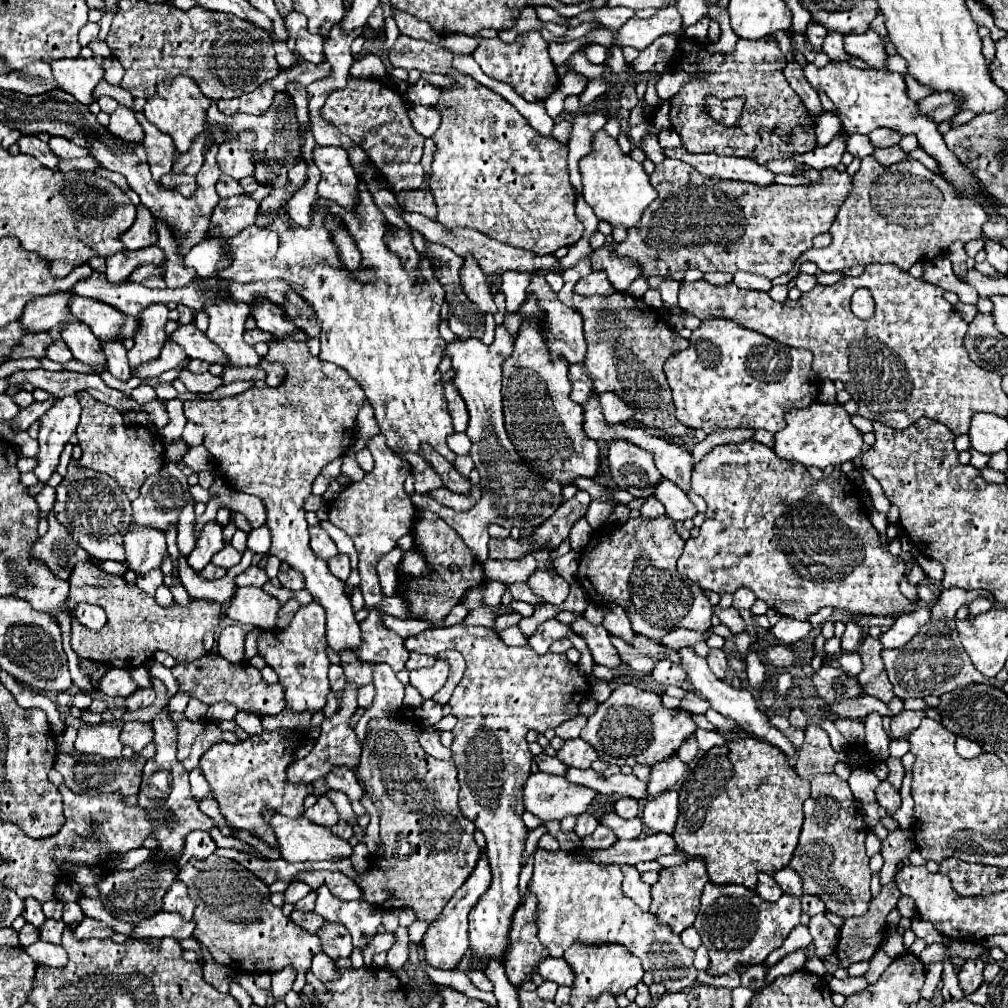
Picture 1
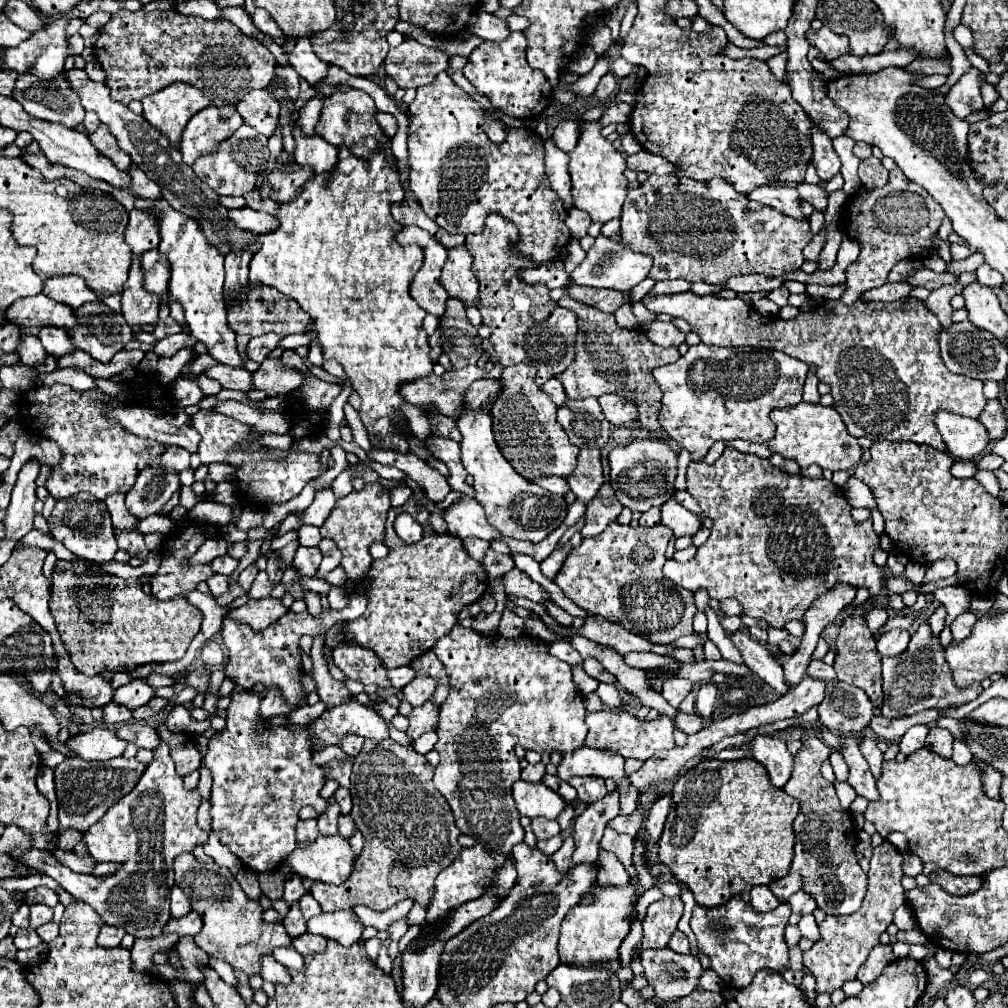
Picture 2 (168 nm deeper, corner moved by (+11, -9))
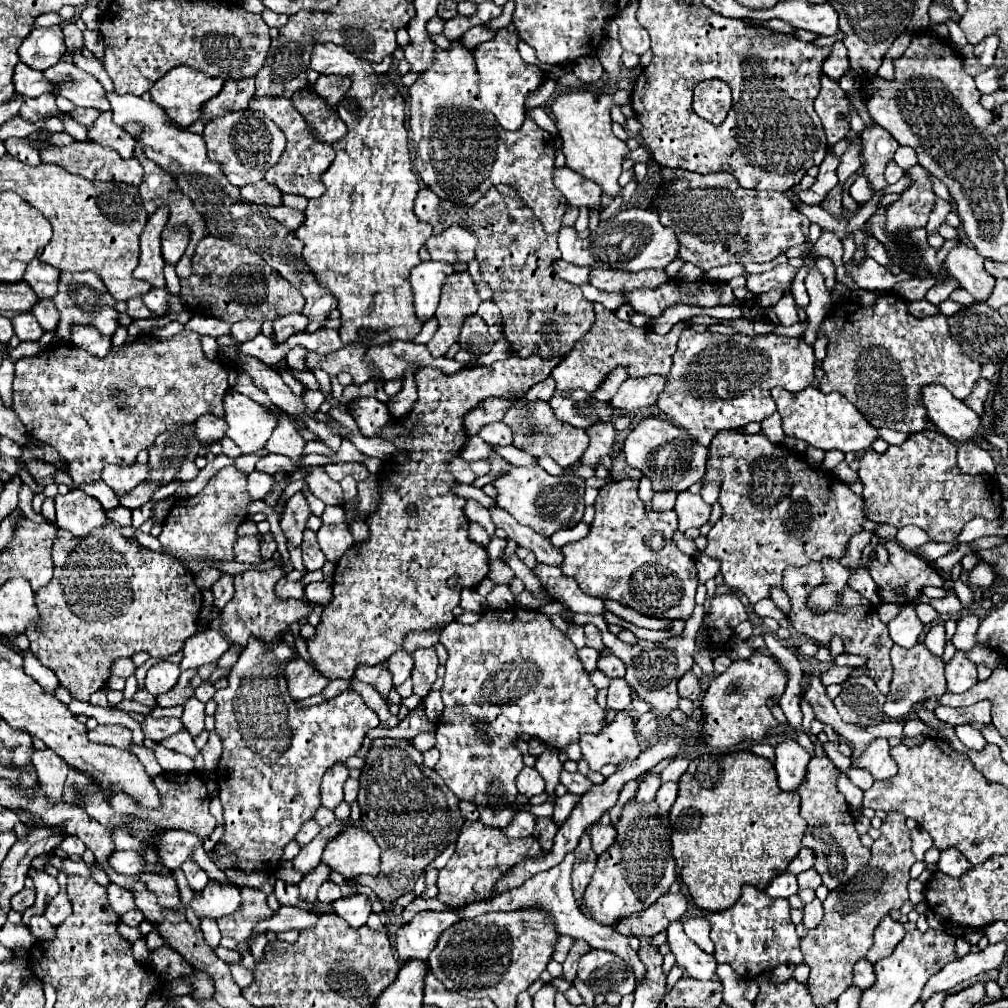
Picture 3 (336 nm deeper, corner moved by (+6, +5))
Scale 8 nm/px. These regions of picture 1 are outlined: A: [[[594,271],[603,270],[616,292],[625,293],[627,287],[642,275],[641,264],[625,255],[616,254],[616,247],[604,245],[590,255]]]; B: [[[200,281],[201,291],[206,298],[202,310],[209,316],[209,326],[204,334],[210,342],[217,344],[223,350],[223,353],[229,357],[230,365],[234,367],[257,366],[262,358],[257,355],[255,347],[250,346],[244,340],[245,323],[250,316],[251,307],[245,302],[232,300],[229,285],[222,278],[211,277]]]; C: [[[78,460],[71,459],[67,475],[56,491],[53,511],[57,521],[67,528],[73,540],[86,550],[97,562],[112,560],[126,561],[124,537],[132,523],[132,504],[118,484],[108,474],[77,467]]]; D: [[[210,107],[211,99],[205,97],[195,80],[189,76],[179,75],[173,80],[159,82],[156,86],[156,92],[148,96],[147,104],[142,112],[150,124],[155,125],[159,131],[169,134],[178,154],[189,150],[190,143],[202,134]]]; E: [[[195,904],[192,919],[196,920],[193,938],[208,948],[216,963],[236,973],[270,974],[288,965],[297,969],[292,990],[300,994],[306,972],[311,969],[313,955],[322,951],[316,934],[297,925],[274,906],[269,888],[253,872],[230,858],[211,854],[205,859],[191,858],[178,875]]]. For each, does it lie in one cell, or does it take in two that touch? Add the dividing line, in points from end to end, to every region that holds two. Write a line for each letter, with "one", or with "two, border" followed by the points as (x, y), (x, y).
A: one
B: one
C: one
D: one
E: one

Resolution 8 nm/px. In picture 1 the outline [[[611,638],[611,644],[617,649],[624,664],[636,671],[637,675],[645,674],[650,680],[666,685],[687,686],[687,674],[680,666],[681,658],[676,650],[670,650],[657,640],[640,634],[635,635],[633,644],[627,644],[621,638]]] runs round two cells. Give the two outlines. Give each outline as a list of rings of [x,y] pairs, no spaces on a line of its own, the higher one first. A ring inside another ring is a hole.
[[[640,634],[635,635],[633,644],[627,644],[621,638],[611,638],[611,644],[617,649],[624,664],[636,671],[637,675],[651,675],[659,660],[669,660],[681,665],[681,658],[676,650],[670,650],[657,640],[652,640]]]
[[[659,660],[649,678],[659,682],[660,687],[670,684],[685,687],[688,681],[687,674],[680,664],[674,664],[669,660]]]

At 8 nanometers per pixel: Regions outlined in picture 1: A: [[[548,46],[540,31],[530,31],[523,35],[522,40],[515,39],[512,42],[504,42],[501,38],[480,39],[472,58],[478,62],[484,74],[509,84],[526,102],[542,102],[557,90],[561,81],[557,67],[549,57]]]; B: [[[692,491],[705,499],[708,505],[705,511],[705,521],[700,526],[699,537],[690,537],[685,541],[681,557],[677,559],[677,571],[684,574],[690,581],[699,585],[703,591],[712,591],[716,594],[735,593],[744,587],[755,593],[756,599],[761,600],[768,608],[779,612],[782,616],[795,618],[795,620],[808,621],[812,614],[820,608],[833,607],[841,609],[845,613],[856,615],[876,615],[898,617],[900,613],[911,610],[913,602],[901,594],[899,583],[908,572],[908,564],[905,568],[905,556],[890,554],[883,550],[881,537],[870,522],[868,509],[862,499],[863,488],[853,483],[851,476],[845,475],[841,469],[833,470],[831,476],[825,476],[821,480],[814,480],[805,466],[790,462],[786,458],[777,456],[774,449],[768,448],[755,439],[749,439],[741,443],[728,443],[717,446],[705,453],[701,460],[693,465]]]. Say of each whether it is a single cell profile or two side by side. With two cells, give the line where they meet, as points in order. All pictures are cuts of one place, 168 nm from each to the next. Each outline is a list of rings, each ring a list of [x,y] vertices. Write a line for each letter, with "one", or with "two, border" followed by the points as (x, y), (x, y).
A: one
B: one

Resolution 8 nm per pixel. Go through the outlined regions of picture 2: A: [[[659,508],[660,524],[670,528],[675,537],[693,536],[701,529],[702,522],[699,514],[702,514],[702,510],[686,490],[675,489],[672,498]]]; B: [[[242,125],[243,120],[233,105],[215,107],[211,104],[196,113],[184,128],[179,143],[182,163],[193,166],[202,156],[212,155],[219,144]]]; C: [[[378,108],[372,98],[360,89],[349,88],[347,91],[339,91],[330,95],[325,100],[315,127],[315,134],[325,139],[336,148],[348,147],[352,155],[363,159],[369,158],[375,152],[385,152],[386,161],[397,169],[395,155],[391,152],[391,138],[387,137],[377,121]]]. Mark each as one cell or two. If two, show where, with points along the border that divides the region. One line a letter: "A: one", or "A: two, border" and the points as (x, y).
A: two, border (671, 498), (693, 513), (698, 514)
B: one
C: one

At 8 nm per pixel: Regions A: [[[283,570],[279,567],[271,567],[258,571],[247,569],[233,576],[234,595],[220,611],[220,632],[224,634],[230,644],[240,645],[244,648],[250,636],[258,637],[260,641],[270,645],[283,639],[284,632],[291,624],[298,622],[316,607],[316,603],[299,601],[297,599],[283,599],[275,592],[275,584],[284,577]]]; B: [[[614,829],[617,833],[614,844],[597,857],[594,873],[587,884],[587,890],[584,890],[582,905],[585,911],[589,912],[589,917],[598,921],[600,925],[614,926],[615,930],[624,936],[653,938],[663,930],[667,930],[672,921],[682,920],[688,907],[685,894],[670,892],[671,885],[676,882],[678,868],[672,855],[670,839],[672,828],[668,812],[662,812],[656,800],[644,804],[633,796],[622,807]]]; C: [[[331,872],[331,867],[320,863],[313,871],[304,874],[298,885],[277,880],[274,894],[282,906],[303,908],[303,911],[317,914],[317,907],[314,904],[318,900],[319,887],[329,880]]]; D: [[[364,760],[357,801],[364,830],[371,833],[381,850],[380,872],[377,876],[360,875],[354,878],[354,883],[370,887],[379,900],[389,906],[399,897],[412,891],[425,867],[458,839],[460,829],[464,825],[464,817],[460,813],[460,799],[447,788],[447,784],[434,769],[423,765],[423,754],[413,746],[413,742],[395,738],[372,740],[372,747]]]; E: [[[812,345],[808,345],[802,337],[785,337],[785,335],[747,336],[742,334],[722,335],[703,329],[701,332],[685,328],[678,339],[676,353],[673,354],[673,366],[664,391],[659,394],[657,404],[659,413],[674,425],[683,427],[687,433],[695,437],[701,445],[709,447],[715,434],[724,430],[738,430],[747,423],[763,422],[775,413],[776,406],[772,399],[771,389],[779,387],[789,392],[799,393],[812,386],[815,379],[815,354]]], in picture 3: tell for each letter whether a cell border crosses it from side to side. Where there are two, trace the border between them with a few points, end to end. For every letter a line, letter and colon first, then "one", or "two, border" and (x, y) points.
A: one
B: two, border (669, 892), (665, 892), (645, 908), (623, 916), (614, 926)
C: two, border (298, 885), (299, 895), (313, 904)
D: one
E: one

